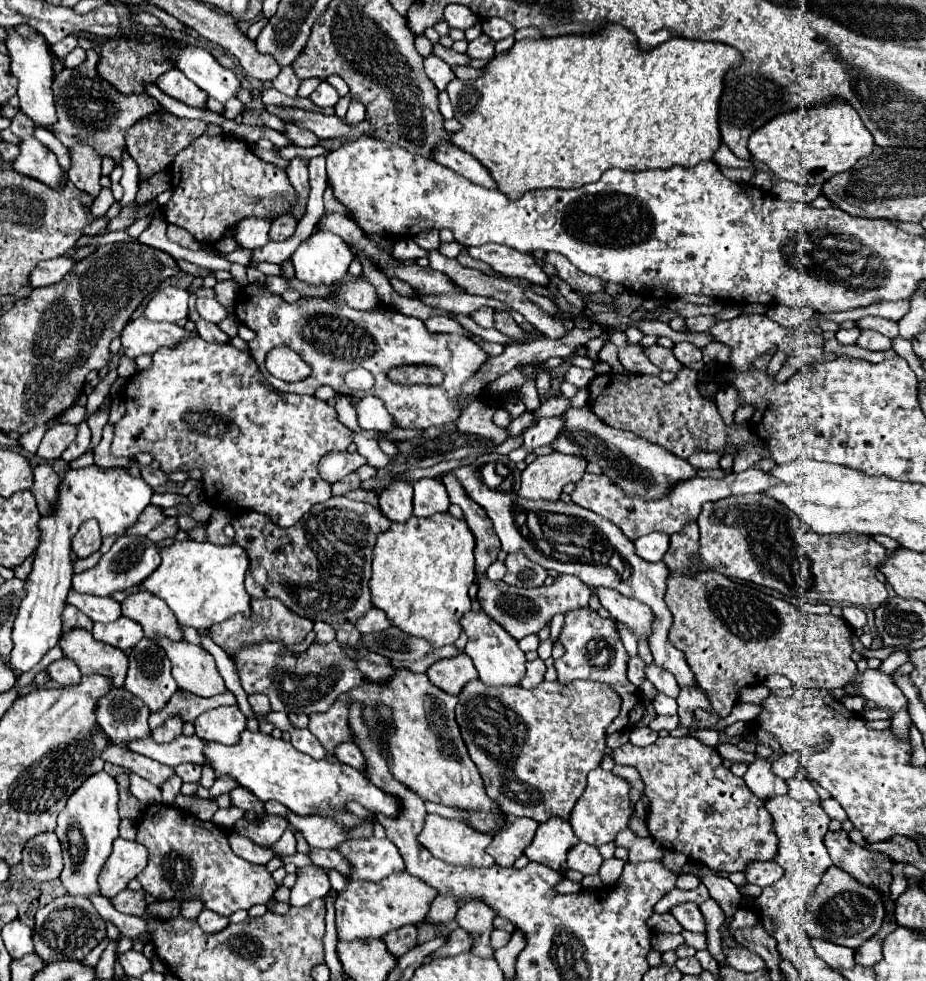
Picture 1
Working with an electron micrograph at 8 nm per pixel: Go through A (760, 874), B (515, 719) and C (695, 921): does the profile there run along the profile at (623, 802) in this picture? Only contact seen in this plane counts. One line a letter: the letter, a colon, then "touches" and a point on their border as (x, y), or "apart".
A: apart
B: touches (583, 790)
C: apart

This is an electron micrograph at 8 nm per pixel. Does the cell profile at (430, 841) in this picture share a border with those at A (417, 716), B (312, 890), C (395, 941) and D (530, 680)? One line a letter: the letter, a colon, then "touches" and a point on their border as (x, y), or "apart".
A: touches (477, 829)
B: apart
C: apart
D: apart

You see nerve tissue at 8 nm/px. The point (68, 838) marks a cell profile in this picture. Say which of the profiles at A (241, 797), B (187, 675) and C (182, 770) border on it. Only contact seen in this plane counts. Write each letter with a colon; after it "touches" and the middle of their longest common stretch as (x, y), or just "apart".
A: apart
B: apart
C: apart

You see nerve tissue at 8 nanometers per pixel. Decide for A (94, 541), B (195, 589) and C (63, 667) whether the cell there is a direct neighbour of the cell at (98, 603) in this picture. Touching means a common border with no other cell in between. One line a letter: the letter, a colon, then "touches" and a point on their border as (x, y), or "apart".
A: apart
B: apart
C: apart

